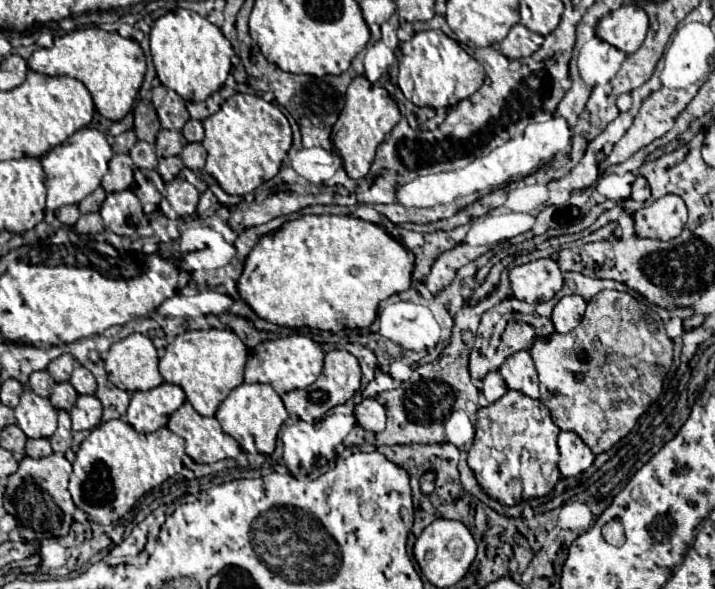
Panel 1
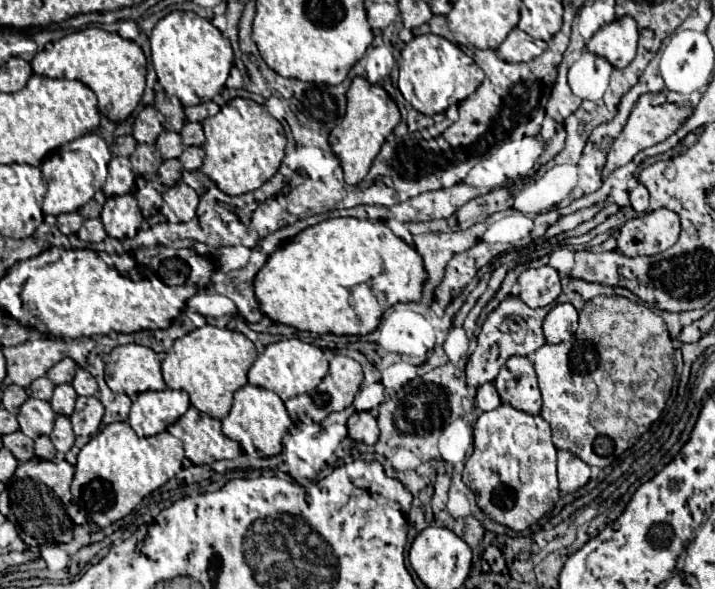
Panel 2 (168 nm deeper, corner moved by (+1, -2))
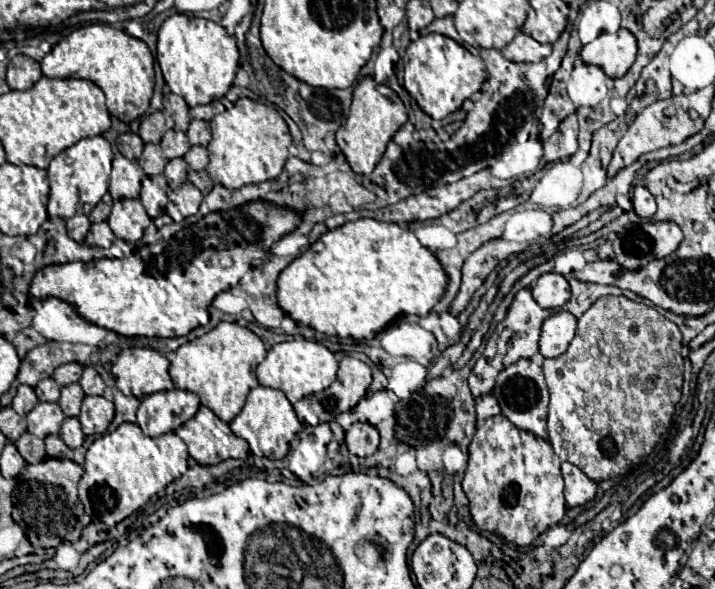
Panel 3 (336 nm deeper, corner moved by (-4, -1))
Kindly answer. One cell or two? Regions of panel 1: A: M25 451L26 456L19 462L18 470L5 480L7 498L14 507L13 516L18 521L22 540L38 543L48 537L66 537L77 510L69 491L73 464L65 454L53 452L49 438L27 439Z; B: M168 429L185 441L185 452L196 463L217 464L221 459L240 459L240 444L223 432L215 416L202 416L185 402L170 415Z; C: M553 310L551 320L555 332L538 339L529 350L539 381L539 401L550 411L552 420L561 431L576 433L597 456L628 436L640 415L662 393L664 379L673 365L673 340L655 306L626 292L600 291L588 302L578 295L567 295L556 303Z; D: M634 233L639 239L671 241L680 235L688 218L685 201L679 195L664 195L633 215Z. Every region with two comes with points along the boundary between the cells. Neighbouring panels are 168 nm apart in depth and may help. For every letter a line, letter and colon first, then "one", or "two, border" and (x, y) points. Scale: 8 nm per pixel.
A: two, border (53, 452), (48, 456), (40, 458), (26, 456)
B: one
C: two, border (587, 302), (583, 315), (574, 328), (566, 333), (555, 332)
D: one

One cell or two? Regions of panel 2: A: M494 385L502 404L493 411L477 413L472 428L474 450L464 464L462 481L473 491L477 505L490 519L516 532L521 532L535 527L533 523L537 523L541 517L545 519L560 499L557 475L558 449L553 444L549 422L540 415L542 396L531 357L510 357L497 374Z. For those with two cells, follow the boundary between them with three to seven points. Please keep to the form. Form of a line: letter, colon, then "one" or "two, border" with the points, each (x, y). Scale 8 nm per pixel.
A: two, border (502, 403), (507, 402), (531, 414), (539, 414)

